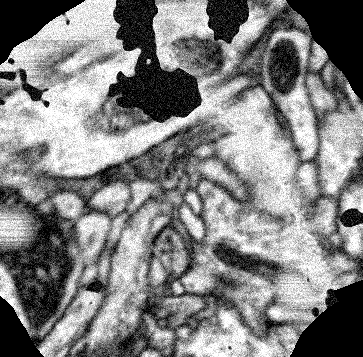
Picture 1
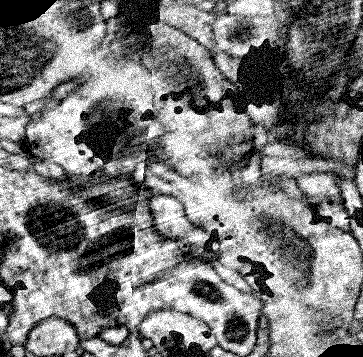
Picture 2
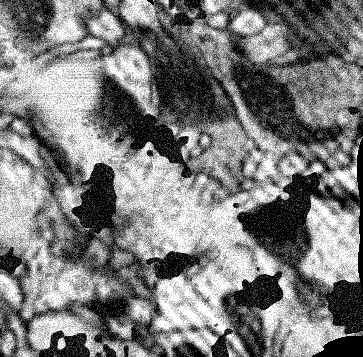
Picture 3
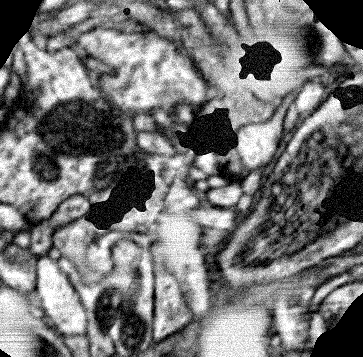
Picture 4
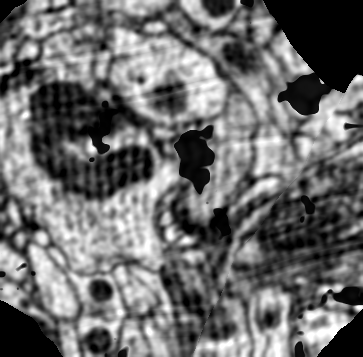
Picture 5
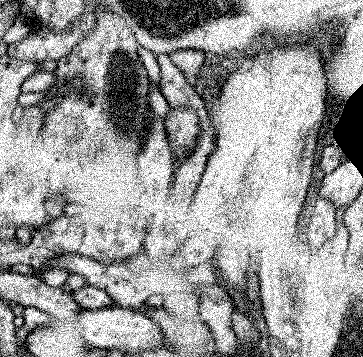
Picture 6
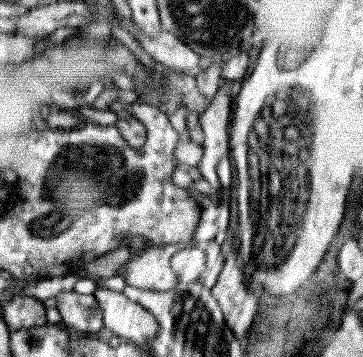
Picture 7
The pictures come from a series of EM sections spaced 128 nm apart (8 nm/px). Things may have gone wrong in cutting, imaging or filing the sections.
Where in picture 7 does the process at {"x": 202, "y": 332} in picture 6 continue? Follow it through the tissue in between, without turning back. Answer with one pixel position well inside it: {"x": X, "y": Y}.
{"x": 171, "y": 350}

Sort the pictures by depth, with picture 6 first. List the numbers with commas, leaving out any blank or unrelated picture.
6, 1, 7, 4, 5, 2, 3

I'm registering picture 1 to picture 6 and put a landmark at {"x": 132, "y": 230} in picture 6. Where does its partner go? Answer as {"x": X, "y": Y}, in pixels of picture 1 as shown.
{"x": 255, "y": 242}

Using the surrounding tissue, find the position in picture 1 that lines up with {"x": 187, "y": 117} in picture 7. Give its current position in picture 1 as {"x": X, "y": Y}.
{"x": 136, "y": 210}

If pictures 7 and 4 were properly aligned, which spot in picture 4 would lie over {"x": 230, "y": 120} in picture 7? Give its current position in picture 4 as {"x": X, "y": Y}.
{"x": 270, "y": 151}

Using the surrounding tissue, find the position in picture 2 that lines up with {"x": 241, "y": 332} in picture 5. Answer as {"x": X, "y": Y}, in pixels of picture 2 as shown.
{"x": 323, "y": 243}

